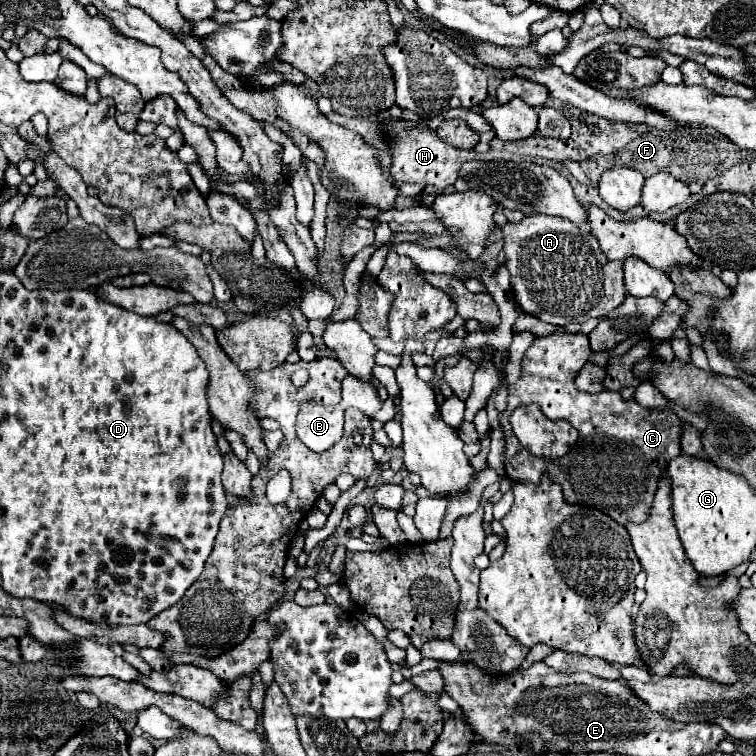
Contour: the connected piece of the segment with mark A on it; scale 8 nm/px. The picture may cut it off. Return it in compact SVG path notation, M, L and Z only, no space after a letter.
M534 214L526 216L520 224L506 224L504 240L506 268L510 270L514 300L526 314L536 316L542 322L566 326L572 322L586 322L588 318L602 318L626 298L622 262L608 262L596 236L590 234L590 230L582 230L562 218Z

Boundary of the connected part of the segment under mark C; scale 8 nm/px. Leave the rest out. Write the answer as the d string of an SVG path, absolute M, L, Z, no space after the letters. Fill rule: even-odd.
M552 334L552 336L544 336L544 338L536 338L532 342L532 346L528 348L528 352L522 358L522 378L508 386L508 408L504 412L502 422L502 430L504 430L504 438L506 438L506 476L514 482L518 480L530 480L530 482L538 482L540 476L544 472L552 474L552 480L558 482L564 490L564 496L568 502L572 504L588 504L594 506L602 512L606 512L610 518L614 518L618 524L626 524L626 522L642 522L648 516L654 492L656 492L656 482L658 476L664 474L668 462L680 454L680 418L670 410L670 408L646 408L642 404L638 404L634 398L624 400L620 396L620 392L600 392L600 394L586 394L586 392L578 392L574 378L576 374L582 370L582 366L588 362L590 358L590 342L586 334ZM520 404L538 404L542 408L542 412L548 418L564 418L570 420L572 426L576 426L578 430L582 430L582 446L590 446L590 448L582 448L570 456L564 458L556 458L556 460L546 460L540 456L530 454L514 436L512 428L510 428L510 412L520 406ZM602 436L604 442L604 458L584 458L584 456L592 456L596 452L600 452L600 448L594 448L598 444L598 438Z

